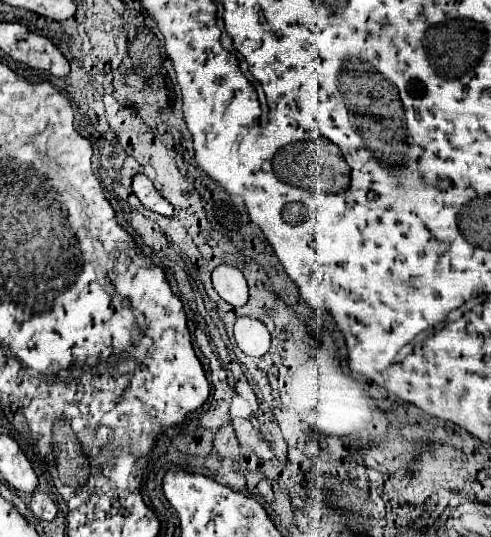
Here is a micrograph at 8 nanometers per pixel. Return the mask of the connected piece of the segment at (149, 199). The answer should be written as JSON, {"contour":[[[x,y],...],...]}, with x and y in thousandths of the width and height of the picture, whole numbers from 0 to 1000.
{"contour":[[[279,324],[271,331],[271,358],[295,387],[328,402],[352,402],[352,384],[320,358],[320,350],[312,346],[312,335],[303,335],[295,324]]]}

